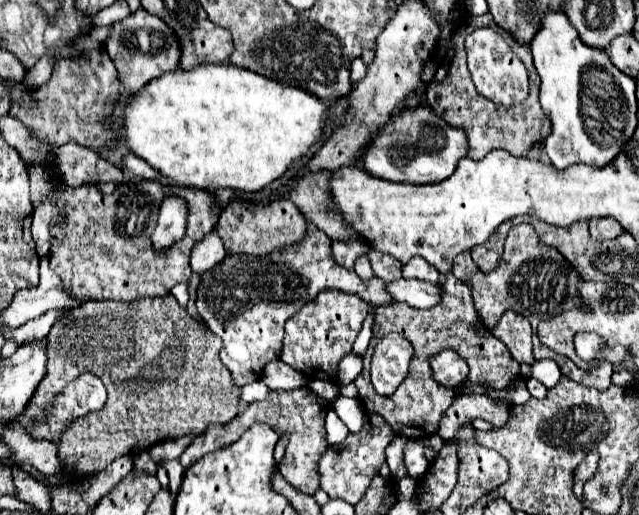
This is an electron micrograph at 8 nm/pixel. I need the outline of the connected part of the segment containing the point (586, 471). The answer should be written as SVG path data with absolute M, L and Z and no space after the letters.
M589 452L574 474L573 491L578 498L584 495L584 484L593 476L595 468L597 468L597 452Z

